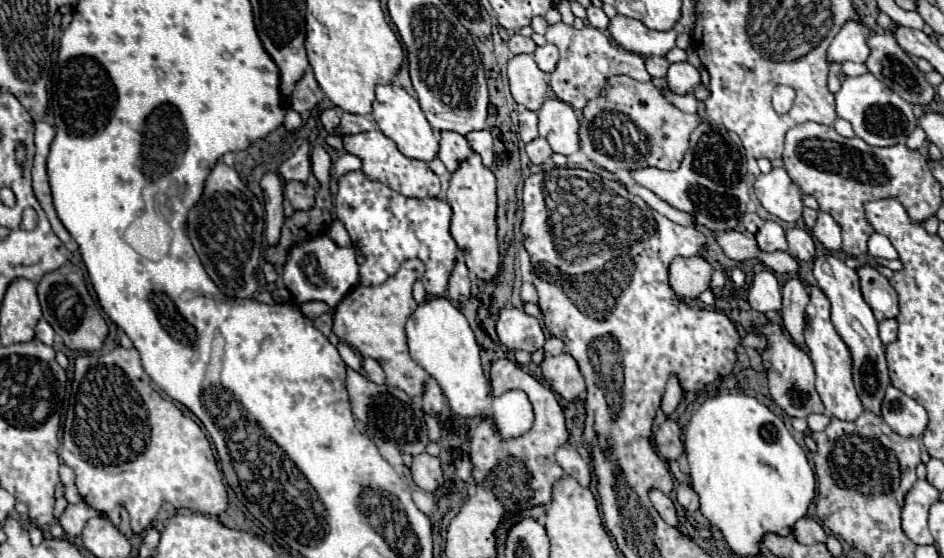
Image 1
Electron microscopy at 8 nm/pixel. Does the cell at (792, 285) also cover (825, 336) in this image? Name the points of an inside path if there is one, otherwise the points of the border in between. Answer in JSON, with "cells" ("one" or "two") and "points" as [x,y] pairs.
{"cells":"two","points":[[808,354],[809,350],[807,344],[805,343],[804,334],[806,327],[806,308],[810,303],[809,286]]}

